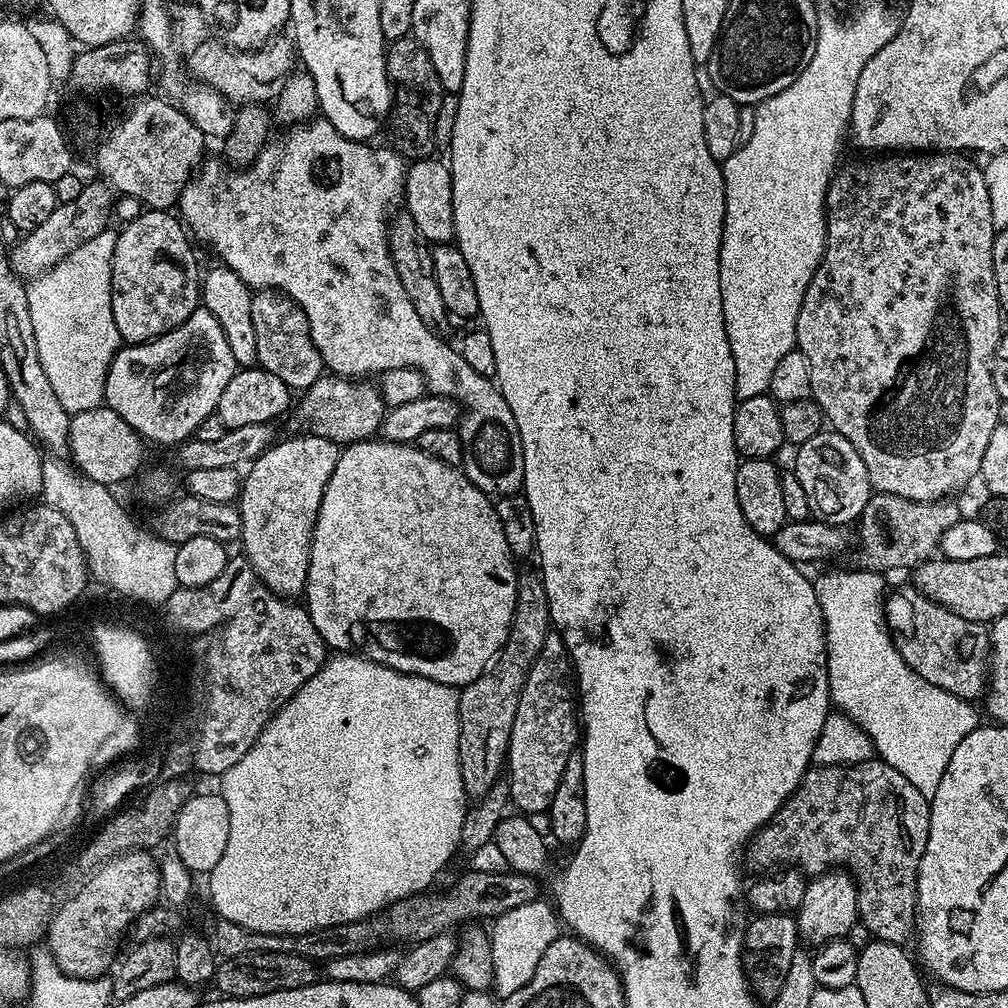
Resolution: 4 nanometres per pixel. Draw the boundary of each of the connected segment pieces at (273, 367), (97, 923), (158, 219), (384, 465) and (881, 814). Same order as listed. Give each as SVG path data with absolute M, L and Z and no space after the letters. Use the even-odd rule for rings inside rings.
M275 288L257 291L252 297L252 317L256 335L256 364L259 367L282 378L290 390L309 388L325 375L322 358L310 338L306 314L284 292Z
M139 850L113 857L89 877L81 886L80 892L70 897L53 913L47 925L46 947L52 952L58 966L66 975L77 976L80 979L103 977L108 972L107 968L111 969L117 959L116 948L112 943L127 928L129 931L143 912L149 912L150 909L157 907L158 901L161 899L160 866L157 857L154 858L152 855L151 851Z
M144 210L141 213L124 229L119 229L112 259L112 313L114 326L118 326L118 334L125 345L145 344L147 340L155 340L157 336L182 326L202 300L202 268L196 265L193 241L185 225L168 210Z
M383 438L359 440L341 451L338 466L334 466L334 474L330 474L330 482L326 482L322 506L318 510L318 518L312 531L308 577L302 600L318 634L329 649L340 654L359 654L368 660L384 664L387 668L430 678L445 686L463 686L477 680L488 669L508 640L516 601L518 571L516 572L515 563L517 561L506 542L506 534L502 534L502 522L498 522L495 503L487 492L478 490L478 486L474 486L474 482L470 482L468 475L457 465L430 458L430 454L417 448L415 443L399 444Z
M879 758L857 764L812 766L769 824L765 824L749 840L746 864L748 860L752 868L768 868L764 870L791 866L805 874L833 870L851 872L858 894L858 920L866 926L872 938L904 946L908 939L913 939L916 930L916 879L922 854L926 850L929 807L929 797L914 790L914 786L910 786L910 782L906 782L894 766L885 764Z

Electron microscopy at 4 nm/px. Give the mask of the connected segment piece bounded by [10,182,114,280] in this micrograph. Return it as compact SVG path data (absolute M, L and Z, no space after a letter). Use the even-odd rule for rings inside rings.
M103 182L85 183L82 194L78 194L78 198L74 198L74 202L66 202L65 204L57 203L54 214L50 214L50 218L46 218L46 222L42 222L42 226L38 226L33 232L27 233L19 241L18 246L11 249L12 269L24 280L33 280L44 272L49 272L58 262L62 262L73 252L78 250L78 246L82 246L86 242L90 242L90 238L98 238L98 234L109 231L112 220L112 196L113 189L109 188Z

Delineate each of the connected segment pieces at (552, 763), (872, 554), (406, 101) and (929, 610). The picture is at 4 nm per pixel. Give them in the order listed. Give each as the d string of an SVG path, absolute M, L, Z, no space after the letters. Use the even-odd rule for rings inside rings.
M549 634L538 658L530 666L530 674L526 674L526 682L522 686L522 694L518 698L518 714L514 714L514 726L510 730L508 743L508 759L506 761L506 783L510 800L516 804L521 813L547 812L554 798L554 790L558 790L558 782L562 778L562 770L566 770L566 762L570 754L578 748L578 688L574 683L574 669L570 663L568 647L559 635Z
M876 492L868 499L858 521L860 541L855 541L856 560L866 572L889 574L895 568L915 569L939 549L942 534L962 519L955 499L945 498L930 502L914 502L894 494Z
M411 34L391 41L386 51L388 53L386 74L394 86L390 113L391 147L405 158L431 157L434 152L435 116L445 94L444 87L441 86L438 74L434 70L434 62L430 62L428 51Z
M914 586L900 588L893 596L891 593L884 601L884 610L888 631L892 633L892 644L914 674L922 674L926 682L934 682L934 686L969 702L976 702L979 696L981 699L985 695L990 679L990 632L985 625L954 614L946 606L926 598L926 594Z

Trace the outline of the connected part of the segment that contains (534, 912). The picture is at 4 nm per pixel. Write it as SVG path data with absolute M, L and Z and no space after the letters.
M543 899L535 900L524 906L514 907L506 914L497 917L490 930L492 937L491 957L494 958L493 991L499 999L509 997L520 990L534 976L538 961L546 952L547 946L560 934L560 922L551 903Z

